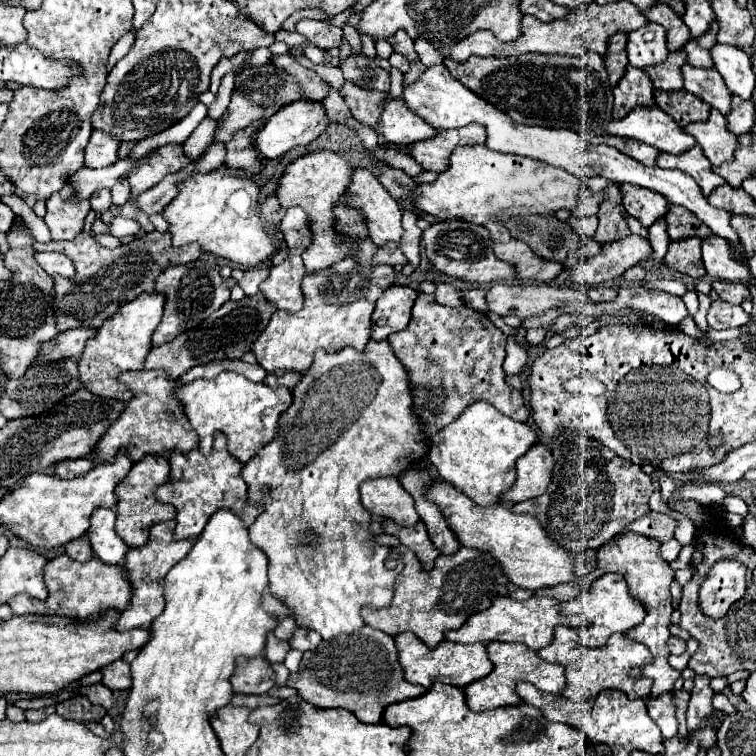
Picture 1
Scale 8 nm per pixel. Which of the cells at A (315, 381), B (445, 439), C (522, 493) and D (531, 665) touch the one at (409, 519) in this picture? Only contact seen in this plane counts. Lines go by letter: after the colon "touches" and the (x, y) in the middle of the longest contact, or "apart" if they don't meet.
A: touches (360, 493)
B: apart
C: apart
D: apart

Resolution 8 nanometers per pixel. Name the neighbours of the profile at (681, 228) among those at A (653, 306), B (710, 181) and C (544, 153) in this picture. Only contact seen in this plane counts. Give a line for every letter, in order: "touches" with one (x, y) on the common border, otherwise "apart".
A: apart
B: apart
C: touches (695, 215)

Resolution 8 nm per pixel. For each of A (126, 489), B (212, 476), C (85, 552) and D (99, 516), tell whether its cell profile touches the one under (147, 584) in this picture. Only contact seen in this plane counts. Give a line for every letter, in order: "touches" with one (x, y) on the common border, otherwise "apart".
A: touches (149, 532)
B: touches (179, 539)
C: apart
D: touches (125, 556)

